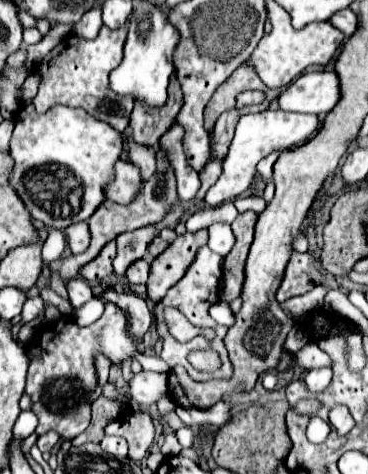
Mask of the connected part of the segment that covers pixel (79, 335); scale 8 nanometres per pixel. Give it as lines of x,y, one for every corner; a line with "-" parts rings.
105,304
101,318
91,326
77,326
75,320
59,320
43,328
35,338
35,344
41,346
41,360
33,360
29,364
27,374
27,388
25,392
33,398
33,412
39,418
37,434
45,434
55,430
63,436
63,440
73,440
79,436
91,420
91,394
97,388
97,374
95,374
95,352
104,354
112,365
117,362
137,358
142,369
158,373
167,373
169,368
159,356
145,356
141,354
131,336
127,334
127,320
123,310
115,304

